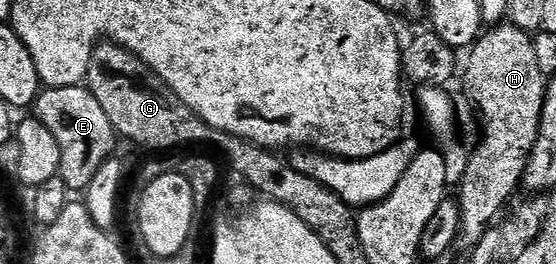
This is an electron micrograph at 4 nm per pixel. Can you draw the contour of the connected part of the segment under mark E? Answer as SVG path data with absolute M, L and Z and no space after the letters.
M58 84L56 88L46 88L38 93L35 117L43 123L43 127L47 127L47 131L51 131L51 135L55 135L55 143L59 143L59 180L65 184L66 190L85 191L95 173L103 167L106 160L114 156L113 148L119 144L119 138L111 127L111 119L107 119L103 107L99 107L99 99L95 99L95 95L91 95L91 91L84 84Z

